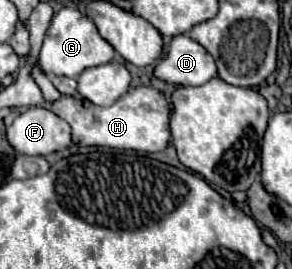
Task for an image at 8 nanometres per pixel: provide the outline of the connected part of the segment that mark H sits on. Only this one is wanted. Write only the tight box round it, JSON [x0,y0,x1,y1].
[50,86,170,152]

